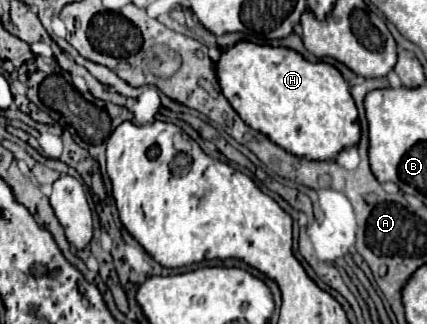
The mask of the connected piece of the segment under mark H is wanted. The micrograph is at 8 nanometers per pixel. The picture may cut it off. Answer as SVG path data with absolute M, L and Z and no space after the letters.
M239 42L221 54L217 62L217 78L223 94L243 118L245 124L263 132L285 152L307 160L333 160L347 146L357 146L361 138L359 114L349 92L349 84L343 74L325 62L307 62L301 54L287 48L257 46L251 42Z

